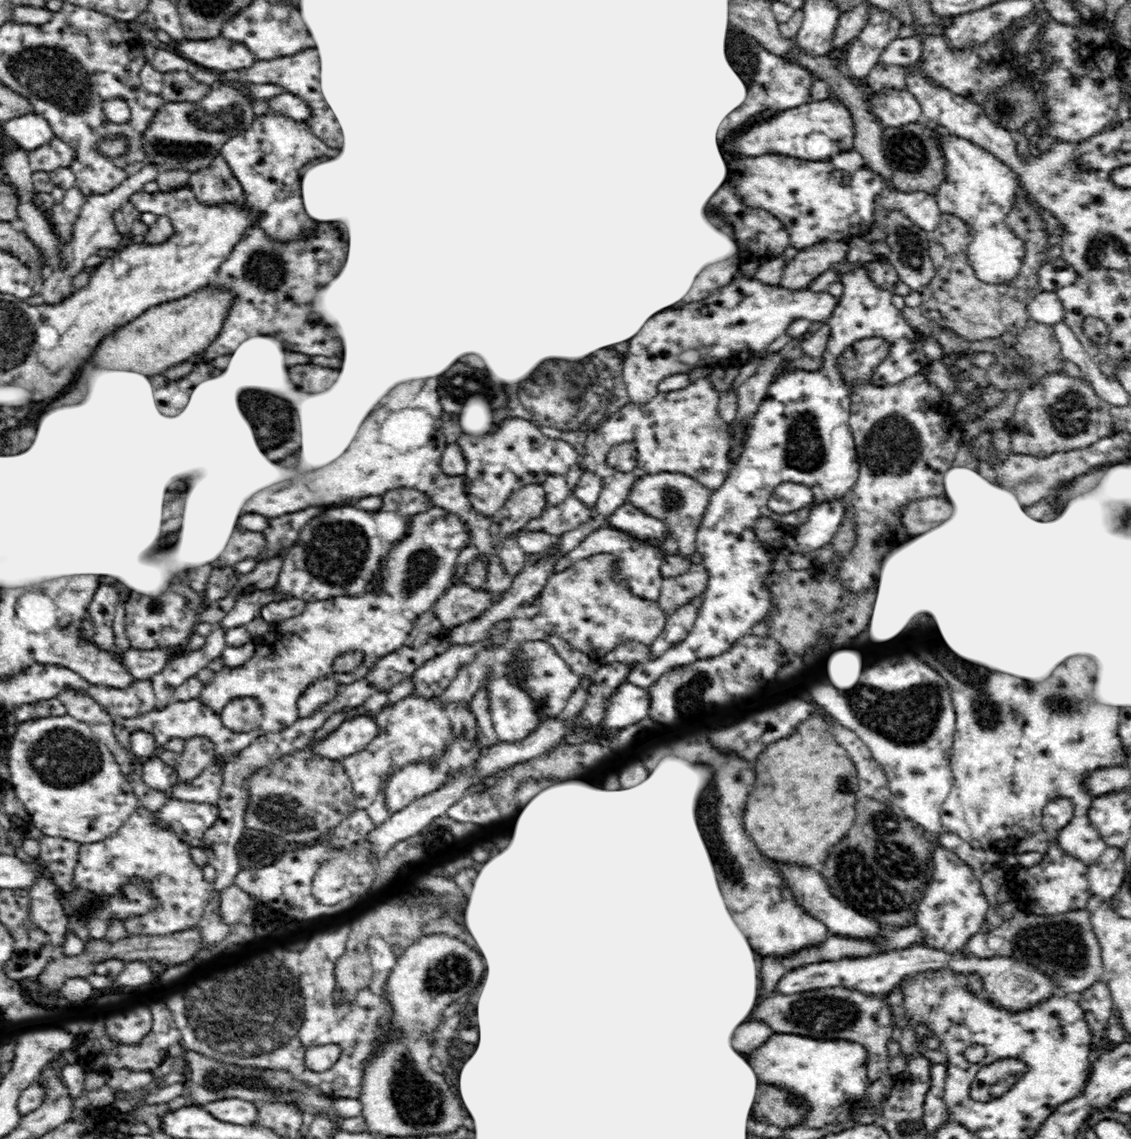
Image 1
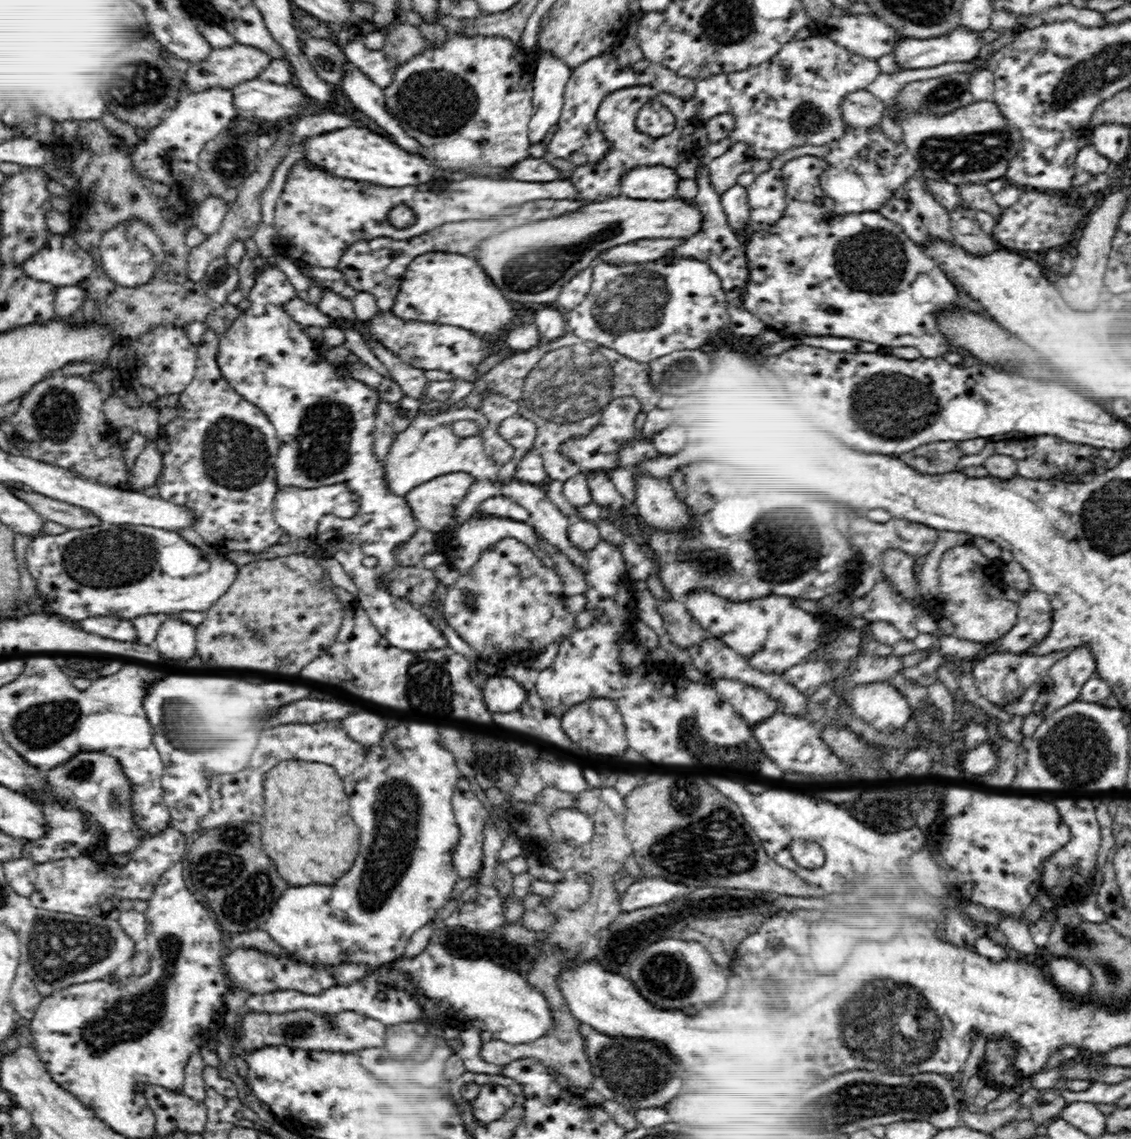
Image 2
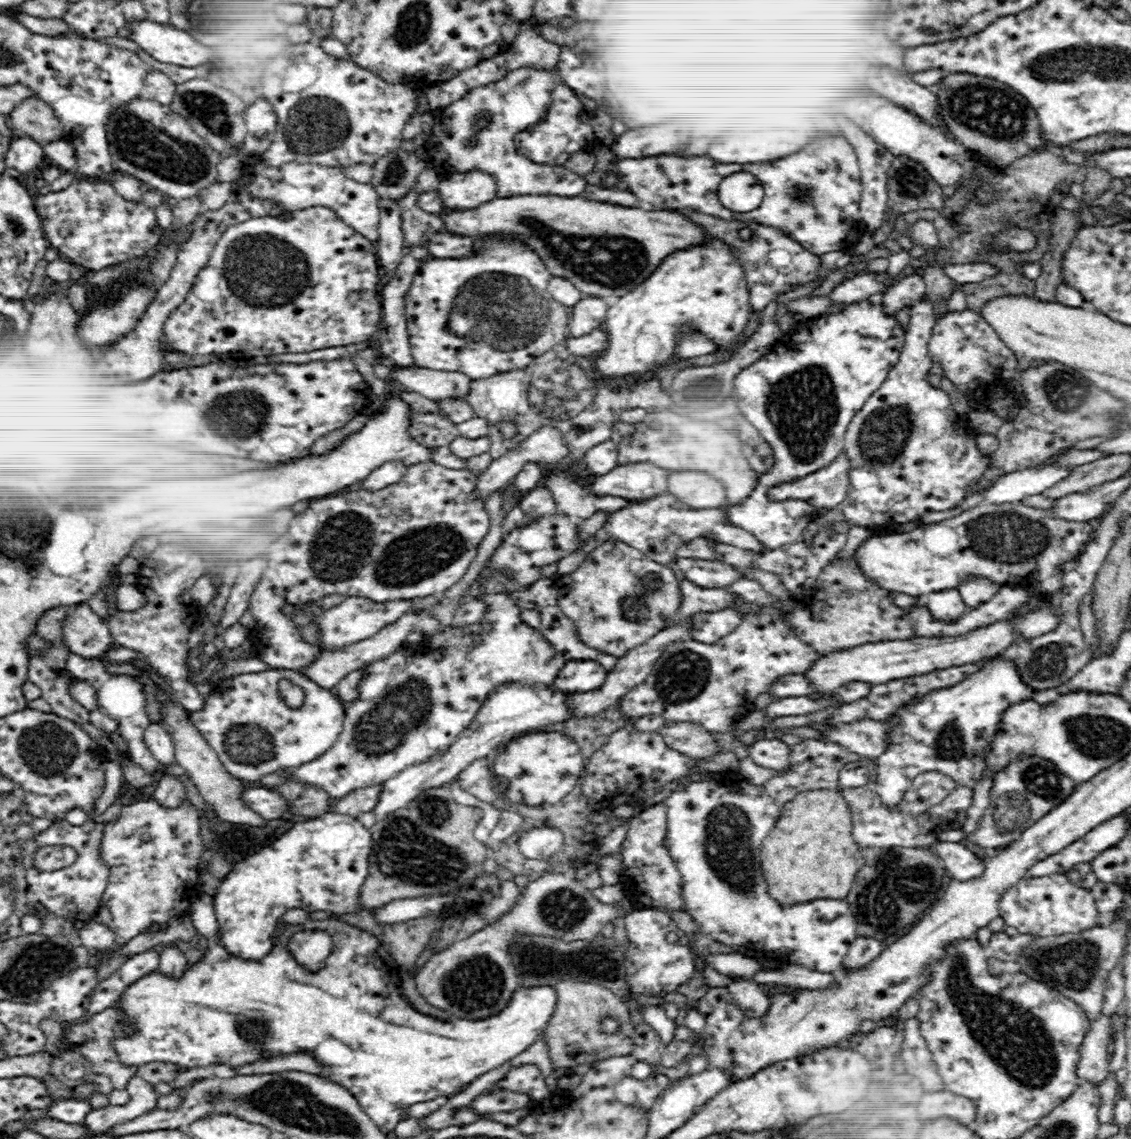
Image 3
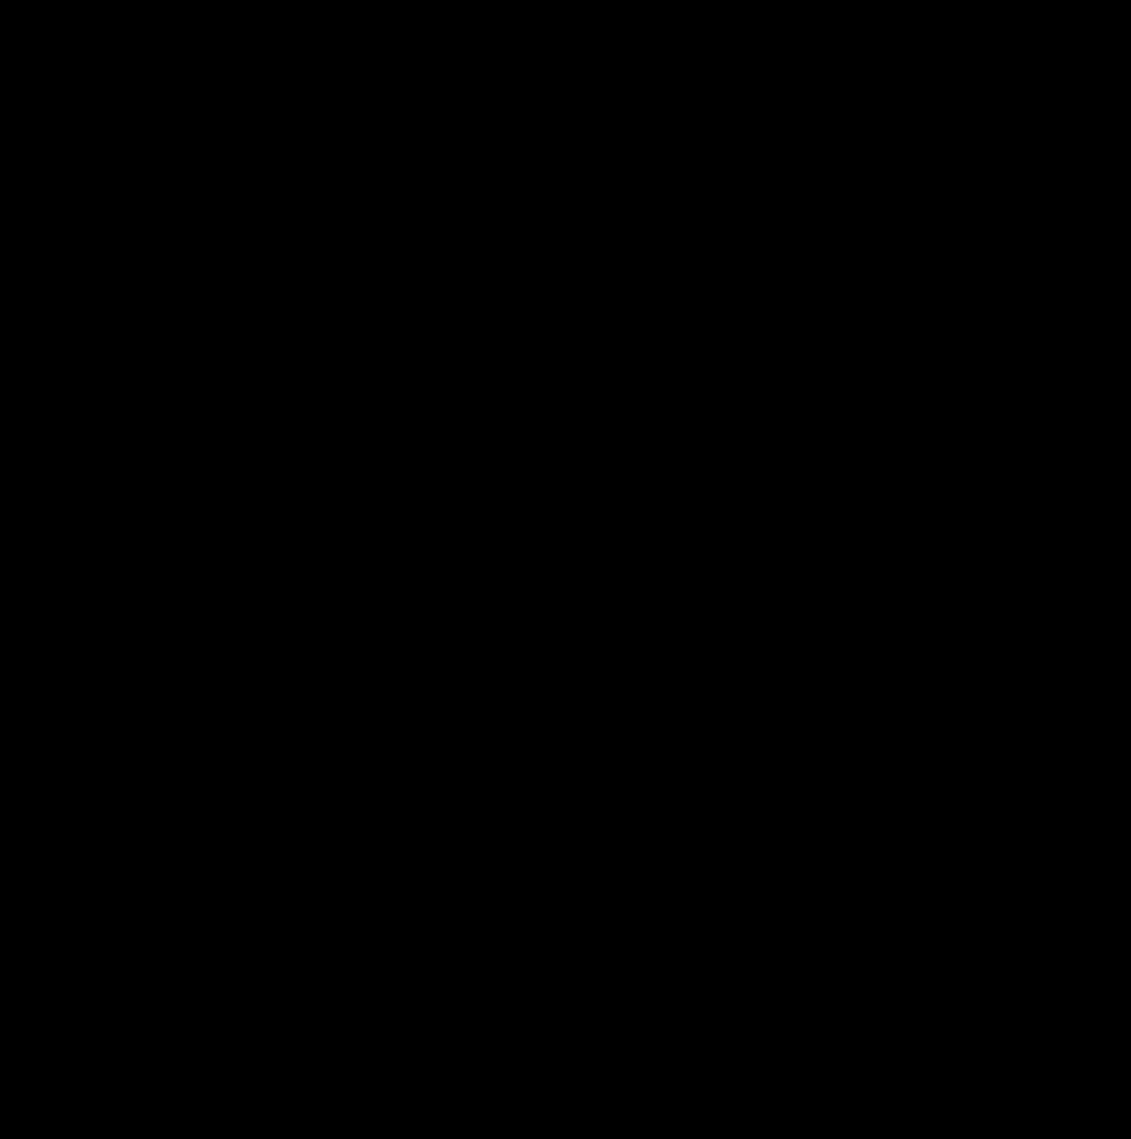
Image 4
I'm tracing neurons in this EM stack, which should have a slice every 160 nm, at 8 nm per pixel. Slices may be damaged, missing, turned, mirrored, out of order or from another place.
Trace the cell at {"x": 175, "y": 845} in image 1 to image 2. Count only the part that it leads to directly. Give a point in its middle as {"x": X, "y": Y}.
{"x": 992, "y": 839}

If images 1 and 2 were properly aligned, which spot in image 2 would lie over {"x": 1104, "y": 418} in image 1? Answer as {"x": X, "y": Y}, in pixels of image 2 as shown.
{"x": 24, "y": 424}

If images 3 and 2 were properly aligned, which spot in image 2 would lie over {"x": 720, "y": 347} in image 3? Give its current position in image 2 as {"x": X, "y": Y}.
{"x": 410, "y": 363}

